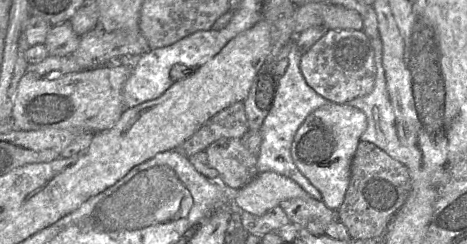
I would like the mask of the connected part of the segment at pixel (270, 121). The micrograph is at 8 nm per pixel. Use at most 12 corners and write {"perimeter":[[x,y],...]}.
{"perimeter":[[295,43],[277,102],[259,132],[258,173],[285,176],[321,193],[291,156],[306,117],[331,103],[306,82]]}

